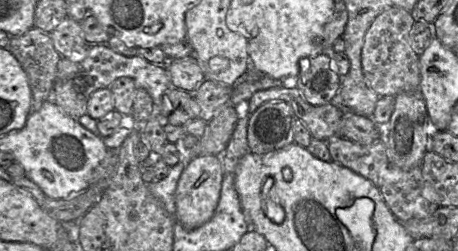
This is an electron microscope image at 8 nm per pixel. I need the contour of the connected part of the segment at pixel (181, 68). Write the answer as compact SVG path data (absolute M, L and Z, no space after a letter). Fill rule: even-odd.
M194 55L170 62L167 66L171 86L193 93L205 80L203 70Z

